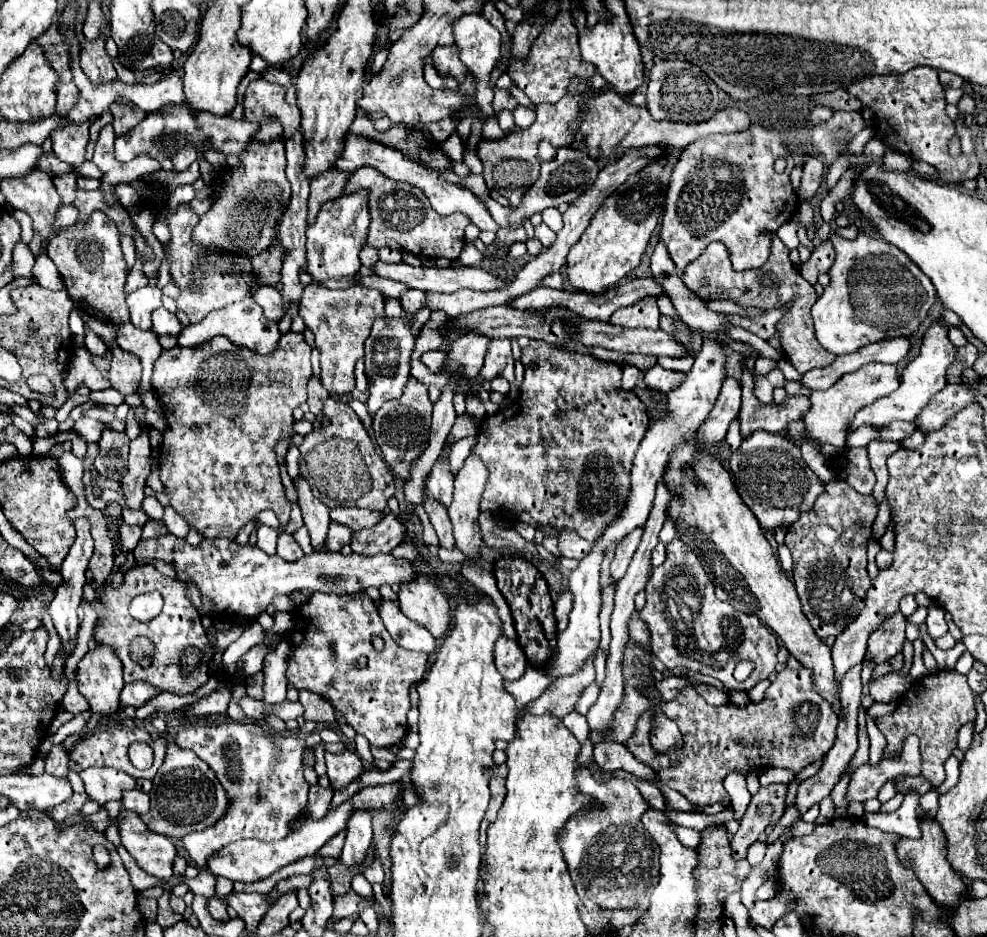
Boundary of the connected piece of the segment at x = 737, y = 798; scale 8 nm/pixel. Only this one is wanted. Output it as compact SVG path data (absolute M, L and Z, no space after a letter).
M728 774L728 778L724 780L724 788L726 792L730 794L732 798L732 808L734 808L734 820L742 820L744 812L746 812L746 806L750 802L750 792L746 788L746 778L742 774Z

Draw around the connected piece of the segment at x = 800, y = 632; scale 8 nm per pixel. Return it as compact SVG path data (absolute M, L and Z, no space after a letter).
M704 454L704 458L696 462L696 474L700 474L700 482L704 482L704 490L688 490L688 494L684 494L680 502L672 498L668 506L668 514L680 514L680 526L678 526L680 538L700 558L706 574L714 582L716 596L736 606L736 610L760 618L760 622L766 624L784 642L790 656L796 658L808 670L812 670L812 680L818 694L826 698L832 710L838 714L838 718L842 718L842 706L836 694L838 682L834 676L830 646L826 646L820 638L816 638L808 618L802 612L794 582L782 570L756 516L742 502L730 474L724 470L720 460L716 460L710 454Z

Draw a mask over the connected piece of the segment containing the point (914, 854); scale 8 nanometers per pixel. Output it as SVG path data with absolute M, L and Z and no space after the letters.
M922 816L918 818L920 822L920 832L922 836L918 840L912 838L898 838L896 842L896 854L902 866L910 868L914 872L914 876L922 882L926 894L936 902L936 906L940 906L942 912L956 912L962 900L968 900L968 882L964 880L964 876L954 870L946 858L946 836L944 830L940 828L938 822L934 822L932 816Z

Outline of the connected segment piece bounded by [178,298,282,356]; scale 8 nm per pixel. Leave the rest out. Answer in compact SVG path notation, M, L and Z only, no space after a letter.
M246 298L240 304L232 304L232 306L226 306L226 308L210 312L200 324L186 326L182 330L182 334L180 334L180 338L178 338L178 344L180 346L198 346L202 342L208 342L214 336L226 336L236 346L242 346L242 348L248 348L248 350L252 350L256 354L264 354L266 356L266 354L276 350L278 340L280 340L282 334L280 334L276 322L266 320L266 316L262 314L262 308L256 304L256 300L254 298Z

